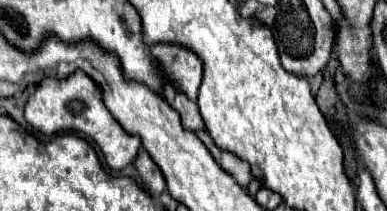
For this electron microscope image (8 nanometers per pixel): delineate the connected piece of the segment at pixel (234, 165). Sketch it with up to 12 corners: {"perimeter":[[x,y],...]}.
{"perimeter":[[196,132],[208,152],[242,188],[248,186],[252,174],[248,164],[220,152],[208,132]]}

